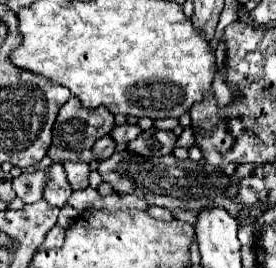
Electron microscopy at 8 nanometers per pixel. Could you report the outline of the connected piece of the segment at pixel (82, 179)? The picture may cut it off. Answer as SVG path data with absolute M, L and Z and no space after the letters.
M64 162L64 170L68 176L68 182L72 184L74 190L80 188L88 188L88 174L90 174L90 166L86 162Z

